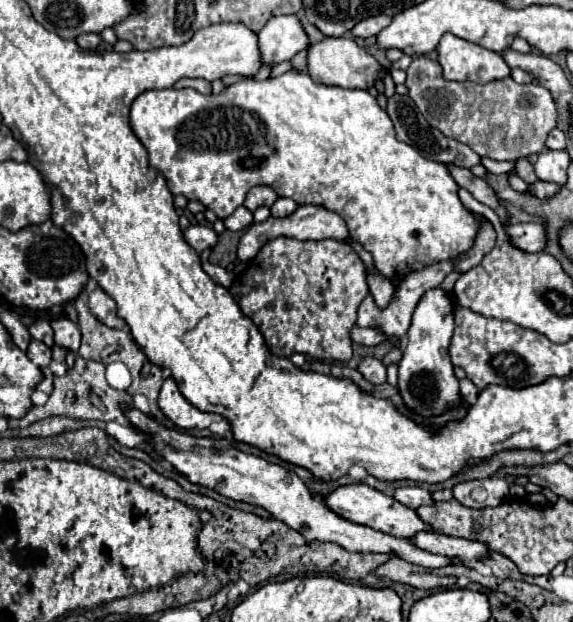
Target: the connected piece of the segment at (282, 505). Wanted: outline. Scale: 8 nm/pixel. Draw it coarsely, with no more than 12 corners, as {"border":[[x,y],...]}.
{"border":[[127,409],[191,483],[305,539],[427,569],[459,563],[345,521],[283,465]]}

